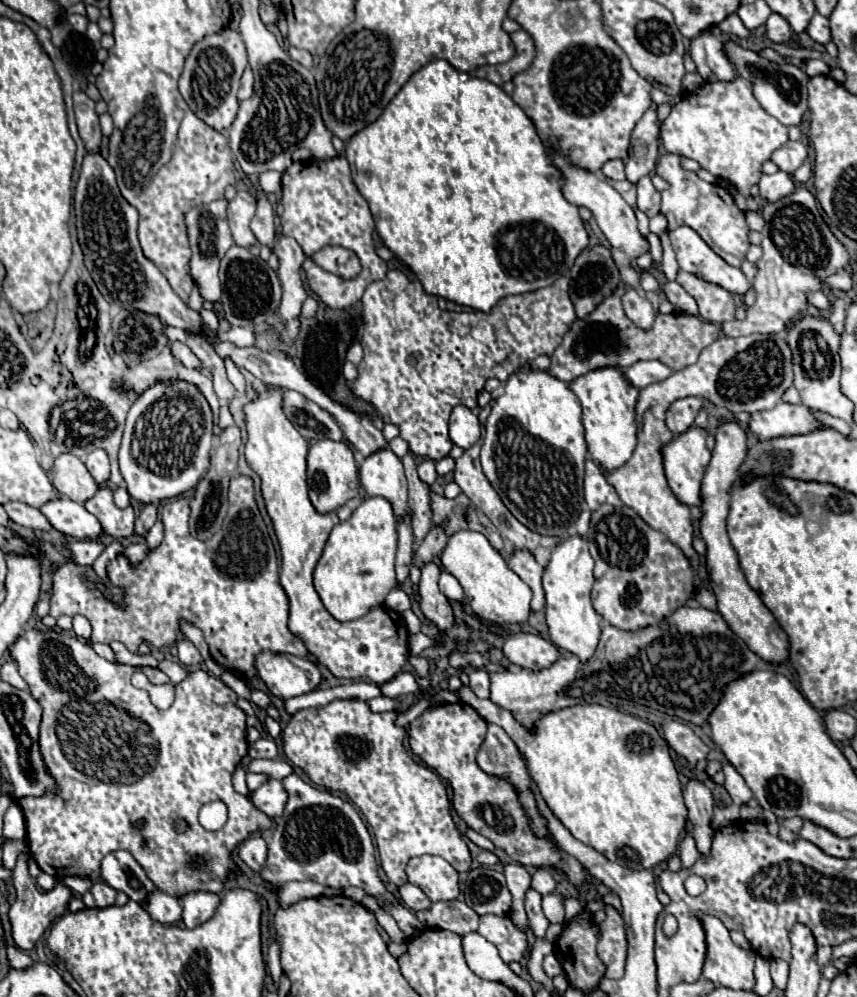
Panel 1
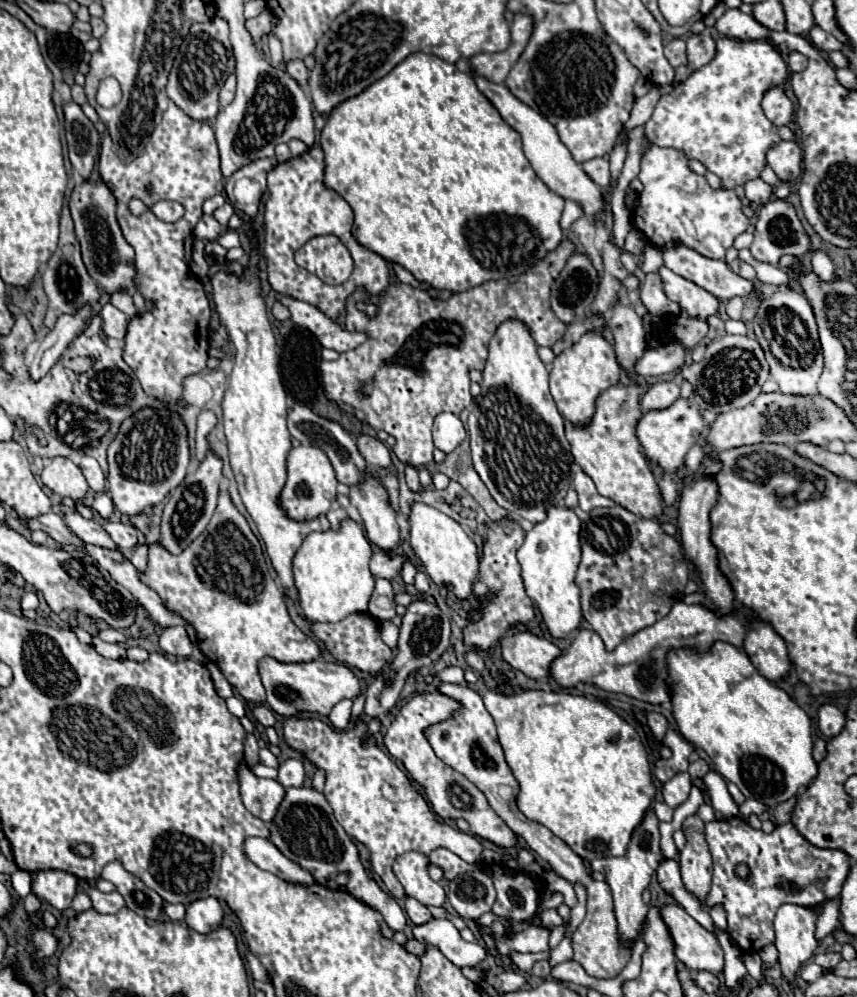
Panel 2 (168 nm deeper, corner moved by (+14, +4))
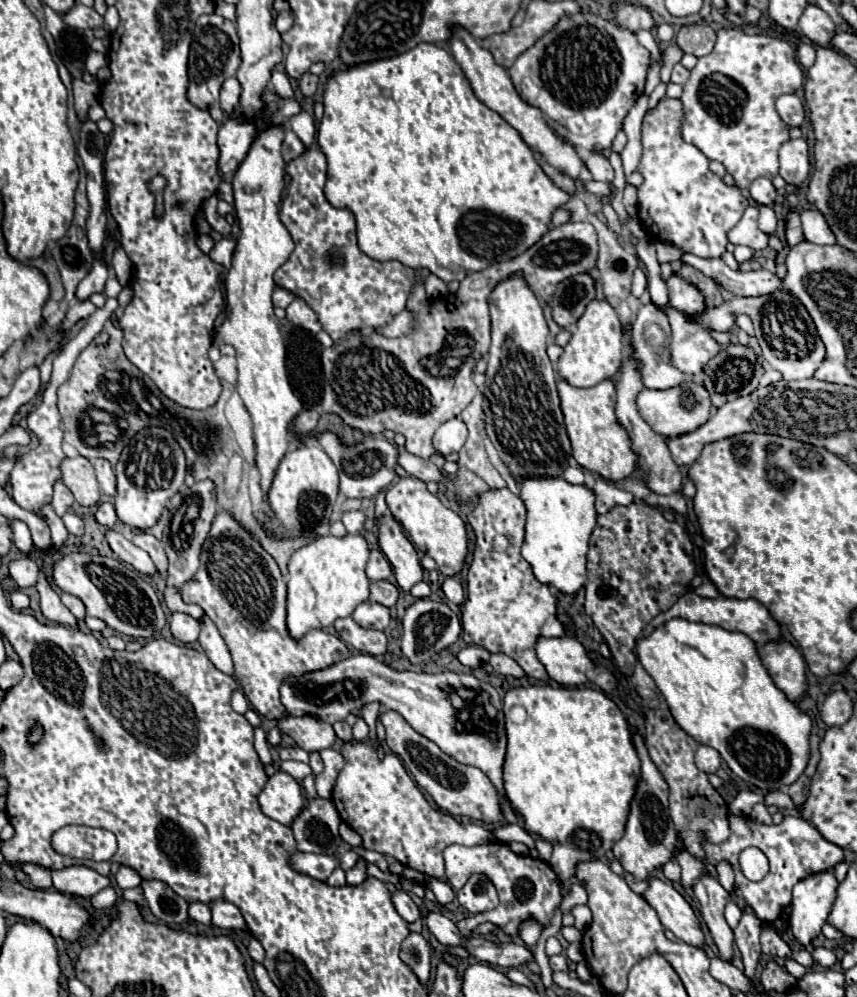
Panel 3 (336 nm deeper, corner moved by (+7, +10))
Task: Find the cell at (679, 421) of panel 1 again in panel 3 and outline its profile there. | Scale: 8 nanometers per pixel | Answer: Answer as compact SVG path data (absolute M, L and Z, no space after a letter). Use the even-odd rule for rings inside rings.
M645 304L639 308L639 312L633 320L631 346L633 346L633 360L639 366L639 374L641 374L645 388L665 390L665 388L683 384L685 374L671 364L671 328L669 328L667 314L661 312L655 304Z

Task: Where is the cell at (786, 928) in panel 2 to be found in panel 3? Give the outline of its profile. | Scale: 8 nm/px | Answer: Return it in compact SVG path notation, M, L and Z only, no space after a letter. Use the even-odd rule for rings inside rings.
M833 870L811 874L793 886L793 912L789 916L789 928L803 946L809 946L827 922L837 896L837 886L839 882Z

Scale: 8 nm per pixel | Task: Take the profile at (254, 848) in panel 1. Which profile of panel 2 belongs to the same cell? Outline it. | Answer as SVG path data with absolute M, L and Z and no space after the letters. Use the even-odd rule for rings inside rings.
M254 836L246 838L244 840L244 854L258 868L272 872L286 882L306 884L306 886L314 884L314 878L310 878L310 874L306 874L306 870L302 870L300 866L294 866L294 862L290 862L286 856L282 856L278 852L278 848L266 838L254 838Z

